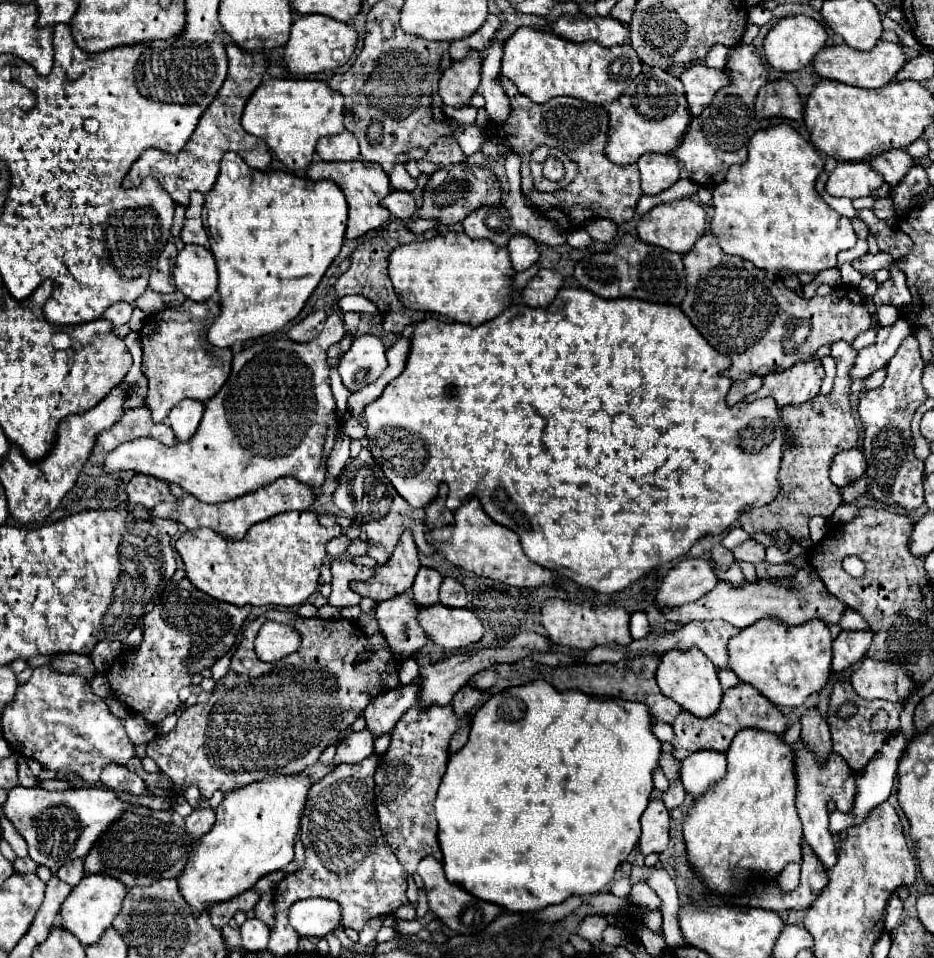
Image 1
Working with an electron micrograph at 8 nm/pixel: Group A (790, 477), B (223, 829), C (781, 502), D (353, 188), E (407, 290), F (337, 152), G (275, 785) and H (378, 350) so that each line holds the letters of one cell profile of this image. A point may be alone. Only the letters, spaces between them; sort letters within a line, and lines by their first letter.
A C
B G
D
E
F
H

